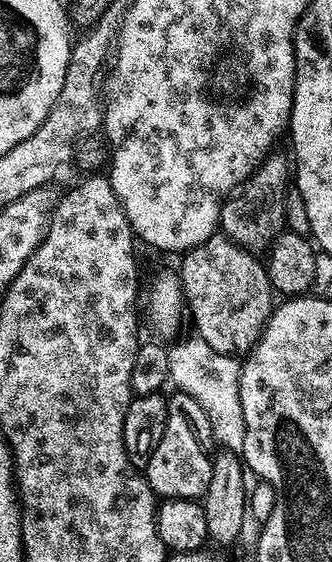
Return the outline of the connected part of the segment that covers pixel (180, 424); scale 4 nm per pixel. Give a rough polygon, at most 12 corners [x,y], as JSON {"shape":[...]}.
{"shape":[[169,403],[164,437],[150,454],[157,497],[196,500],[210,486],[213,457],[187,410]]}

